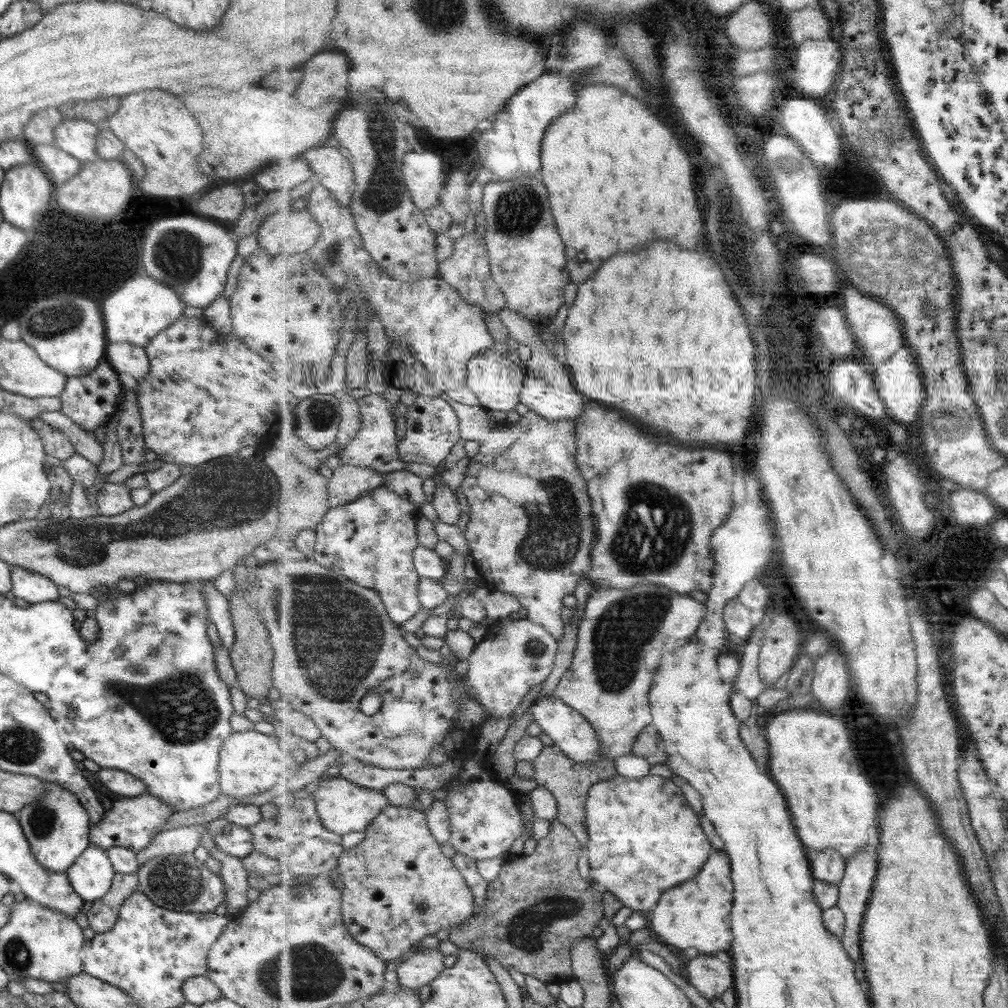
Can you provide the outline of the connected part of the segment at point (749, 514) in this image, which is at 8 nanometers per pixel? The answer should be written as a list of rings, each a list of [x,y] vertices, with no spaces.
[[[756,469],[745,470],[742,478],[745,482],[746,491],[745,502],[741,506],[734,506],[734,512],[731,513],[730,520],[721,528],[718,528],[712,538],[712,547],[714,548],[714,559],[716,565],[714,568],[714,582],[712,589],[707,594],[707,614],[703,622],[697,629],[696,636],[704,646],[709,646],[716,654],[726,653],[731,649],[727,640],[728,628],[724,621],[724,609],[726,604],[737,599],[739,593],[748,582],[754,581],[757,574],[769,564],[773,558],[773,551],[776,546],[775,528],[773,528],[773,512],[765,502],[765,484],[759,477]]]

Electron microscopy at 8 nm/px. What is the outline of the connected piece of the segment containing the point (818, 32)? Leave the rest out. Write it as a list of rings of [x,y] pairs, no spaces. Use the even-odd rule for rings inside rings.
[[[819,7],[790,10],[787,16],[791,38],[800,44],[807,39],[829,40],[833,23]]]

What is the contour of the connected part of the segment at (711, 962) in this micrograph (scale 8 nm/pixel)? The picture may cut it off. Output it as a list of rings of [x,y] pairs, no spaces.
[[[697,954],[687,966],[688,981],[710,1001],[734,987],[734,964],[724,955]]]

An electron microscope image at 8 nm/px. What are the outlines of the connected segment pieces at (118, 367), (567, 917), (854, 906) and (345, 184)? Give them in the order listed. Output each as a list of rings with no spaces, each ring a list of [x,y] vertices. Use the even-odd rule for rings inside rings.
[[[127,342],[107,343],[103,358],[115,373],[128,375],[135,382],[145,379],[149,373],[149,360],[145,355],[144,348],[133,346]]]
[[[558,818],[552,822],[547,836],[537,843],[532,854],[507,859],[500,877],[495,882],[488,883],[483,911],[451,930],[449,940],[461,949],[469,949],[497,960],[507,970],[516,970],[524,976],[533,976],[548,984],[561,984],[574,978],[574,944],[578,944],[586,936],[593,936],[593,930],[603,920],[605,890],[595,880],[583,878],[583,862],[579,862],[579,858],[583,858],[584,846]]]
[[[877,841],[873,844],[869,844],[867,849],[857,851],[857,853],[849,859],[849,862],[846,862],[846,873],[839,884],[840,898],[838,907],[846,916],[846,927],[841,939],[846,951],[851,955],[851,960],[855,960],[855,963],[863,962],[861,956],[861,924],[863,924],[865,910],[867,910],[869,898],[871,898],[871,890],[873,890],[873,884],[875,884],[875,876],[877,876],[879,872],[879,854],[876,849],[876,843]]]
[[[321,146],[303,154],[303,158],[314,170],[316,180],[326,186],[335,198],[345,206],[351,204],[355,192],[355,172],[349,158],[331,146]]]

